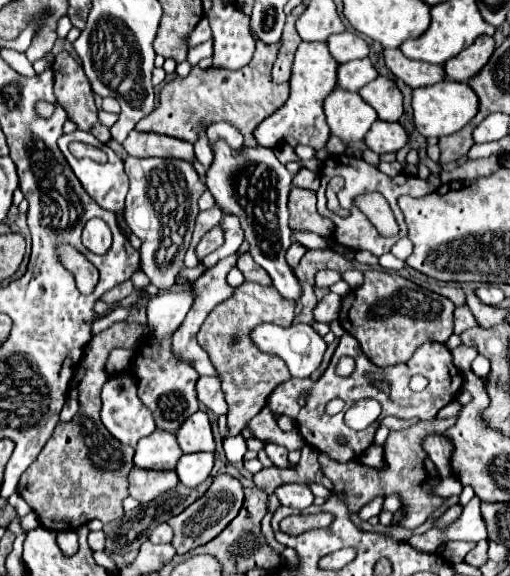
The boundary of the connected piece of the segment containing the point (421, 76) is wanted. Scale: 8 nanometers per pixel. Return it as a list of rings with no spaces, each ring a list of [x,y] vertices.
[[[399,48],[385,50],[383,56],[385,56],[387,68],[411,88],[431,86],[431,84],[437,84],[445,78],[443,66],[427,64],[427,62],[419,62],[419,60],[409,60],[407,56],[403,56],[403,52]]]

